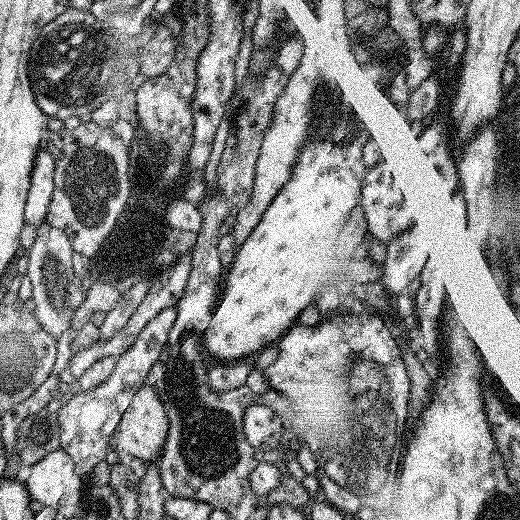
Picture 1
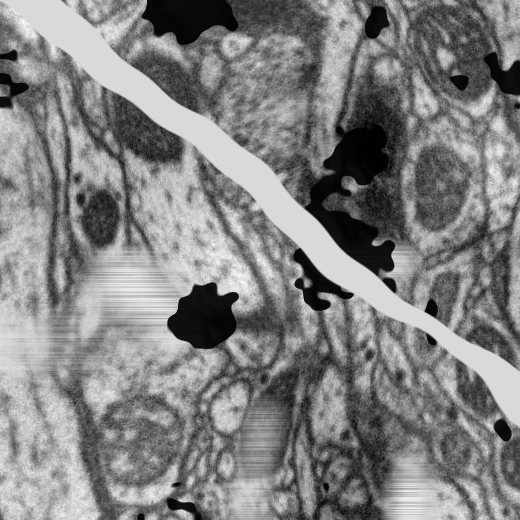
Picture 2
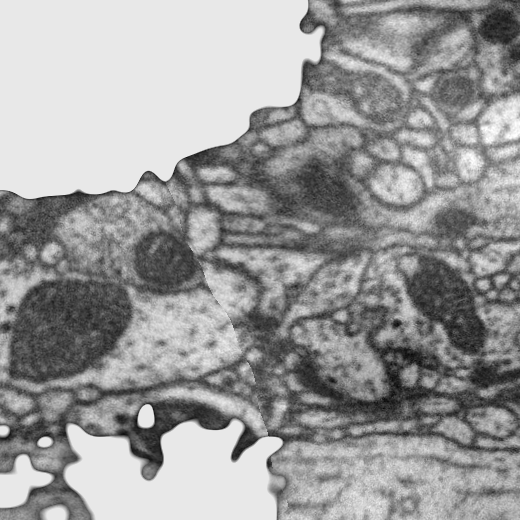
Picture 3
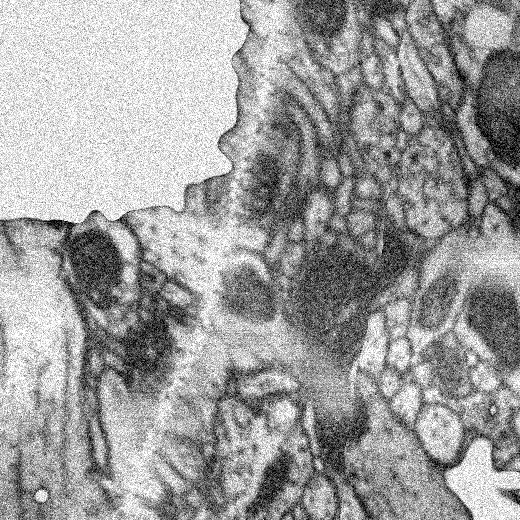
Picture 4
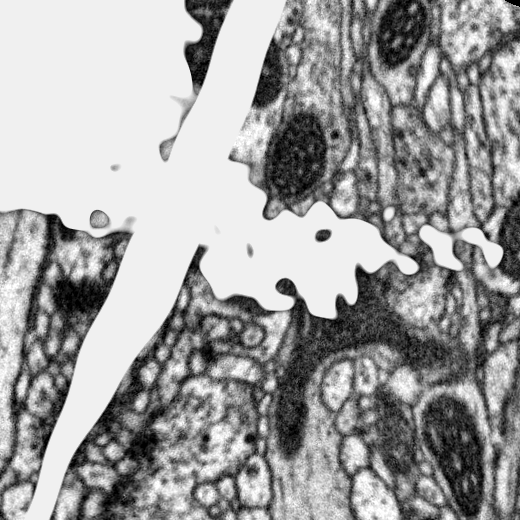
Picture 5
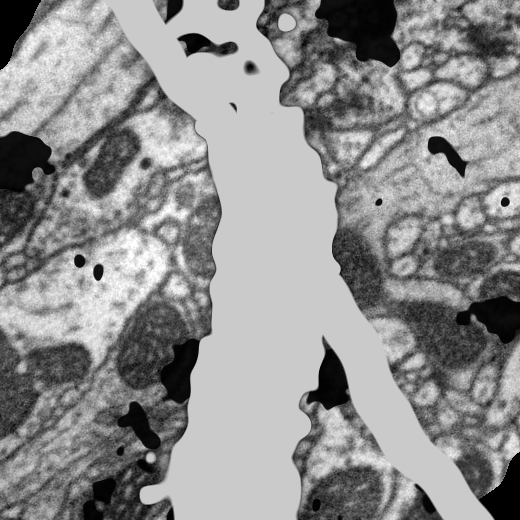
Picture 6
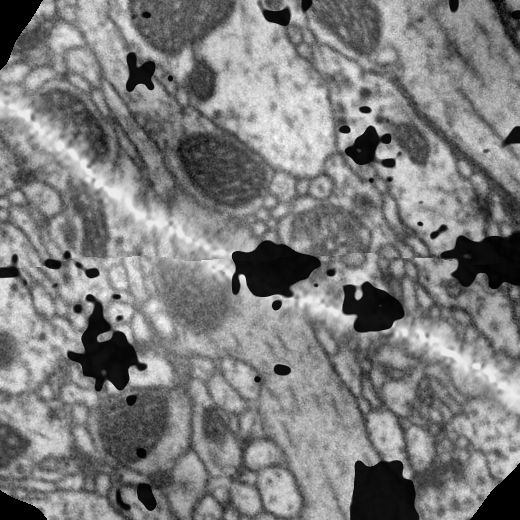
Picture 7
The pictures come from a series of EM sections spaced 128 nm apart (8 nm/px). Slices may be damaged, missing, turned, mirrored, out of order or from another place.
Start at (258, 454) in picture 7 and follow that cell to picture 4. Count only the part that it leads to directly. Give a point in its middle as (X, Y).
(407, 403)

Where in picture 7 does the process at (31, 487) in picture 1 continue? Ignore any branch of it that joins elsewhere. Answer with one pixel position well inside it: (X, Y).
(278, 488)

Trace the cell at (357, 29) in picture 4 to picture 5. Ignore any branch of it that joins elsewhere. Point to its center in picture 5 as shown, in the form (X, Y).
(400, 26)

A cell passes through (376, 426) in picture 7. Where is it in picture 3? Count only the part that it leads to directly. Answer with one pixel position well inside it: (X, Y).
(494, 258)

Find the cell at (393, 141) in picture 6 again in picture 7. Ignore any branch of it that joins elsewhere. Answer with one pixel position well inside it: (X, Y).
(333, 244)

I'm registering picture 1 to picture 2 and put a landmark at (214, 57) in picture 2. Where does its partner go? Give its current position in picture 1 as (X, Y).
(313, 64)

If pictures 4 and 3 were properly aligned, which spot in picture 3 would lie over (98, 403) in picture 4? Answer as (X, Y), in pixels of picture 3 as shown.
(340, 432)

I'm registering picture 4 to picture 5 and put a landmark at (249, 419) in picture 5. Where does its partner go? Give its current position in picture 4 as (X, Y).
(293, 437)

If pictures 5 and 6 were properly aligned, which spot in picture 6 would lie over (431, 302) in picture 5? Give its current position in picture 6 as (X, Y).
(400, 357)

